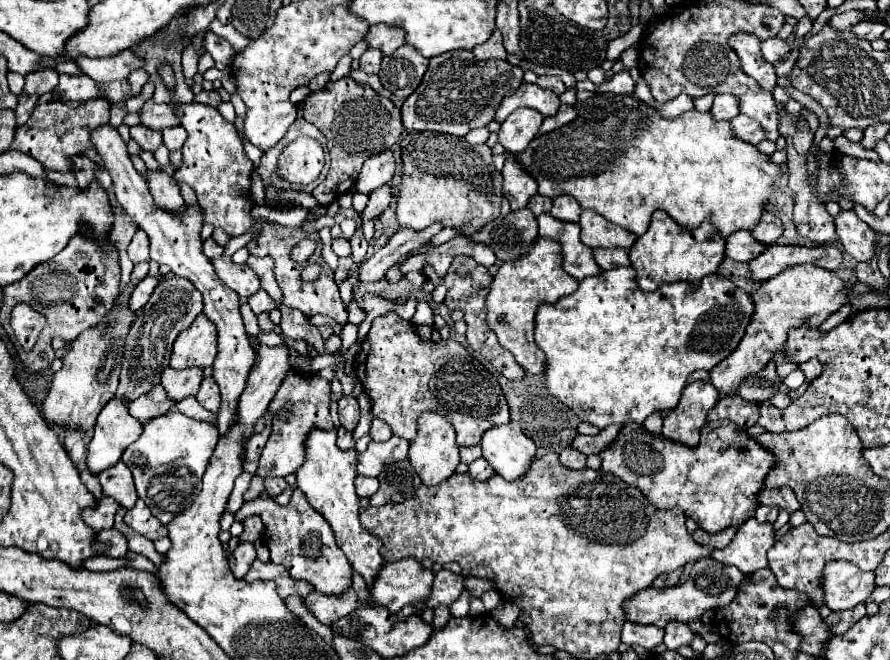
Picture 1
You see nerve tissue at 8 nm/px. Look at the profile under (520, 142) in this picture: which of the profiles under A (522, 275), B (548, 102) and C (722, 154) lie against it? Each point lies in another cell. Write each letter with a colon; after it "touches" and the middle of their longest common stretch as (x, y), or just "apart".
A: apart
B: touches (520, 108)
C: touches (526, 146)

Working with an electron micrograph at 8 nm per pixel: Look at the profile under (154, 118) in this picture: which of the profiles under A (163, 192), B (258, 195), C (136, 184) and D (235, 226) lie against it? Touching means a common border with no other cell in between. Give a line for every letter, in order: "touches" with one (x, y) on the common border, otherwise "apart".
A: apart
B: apart
C: apart
D: touches (174, 113)

